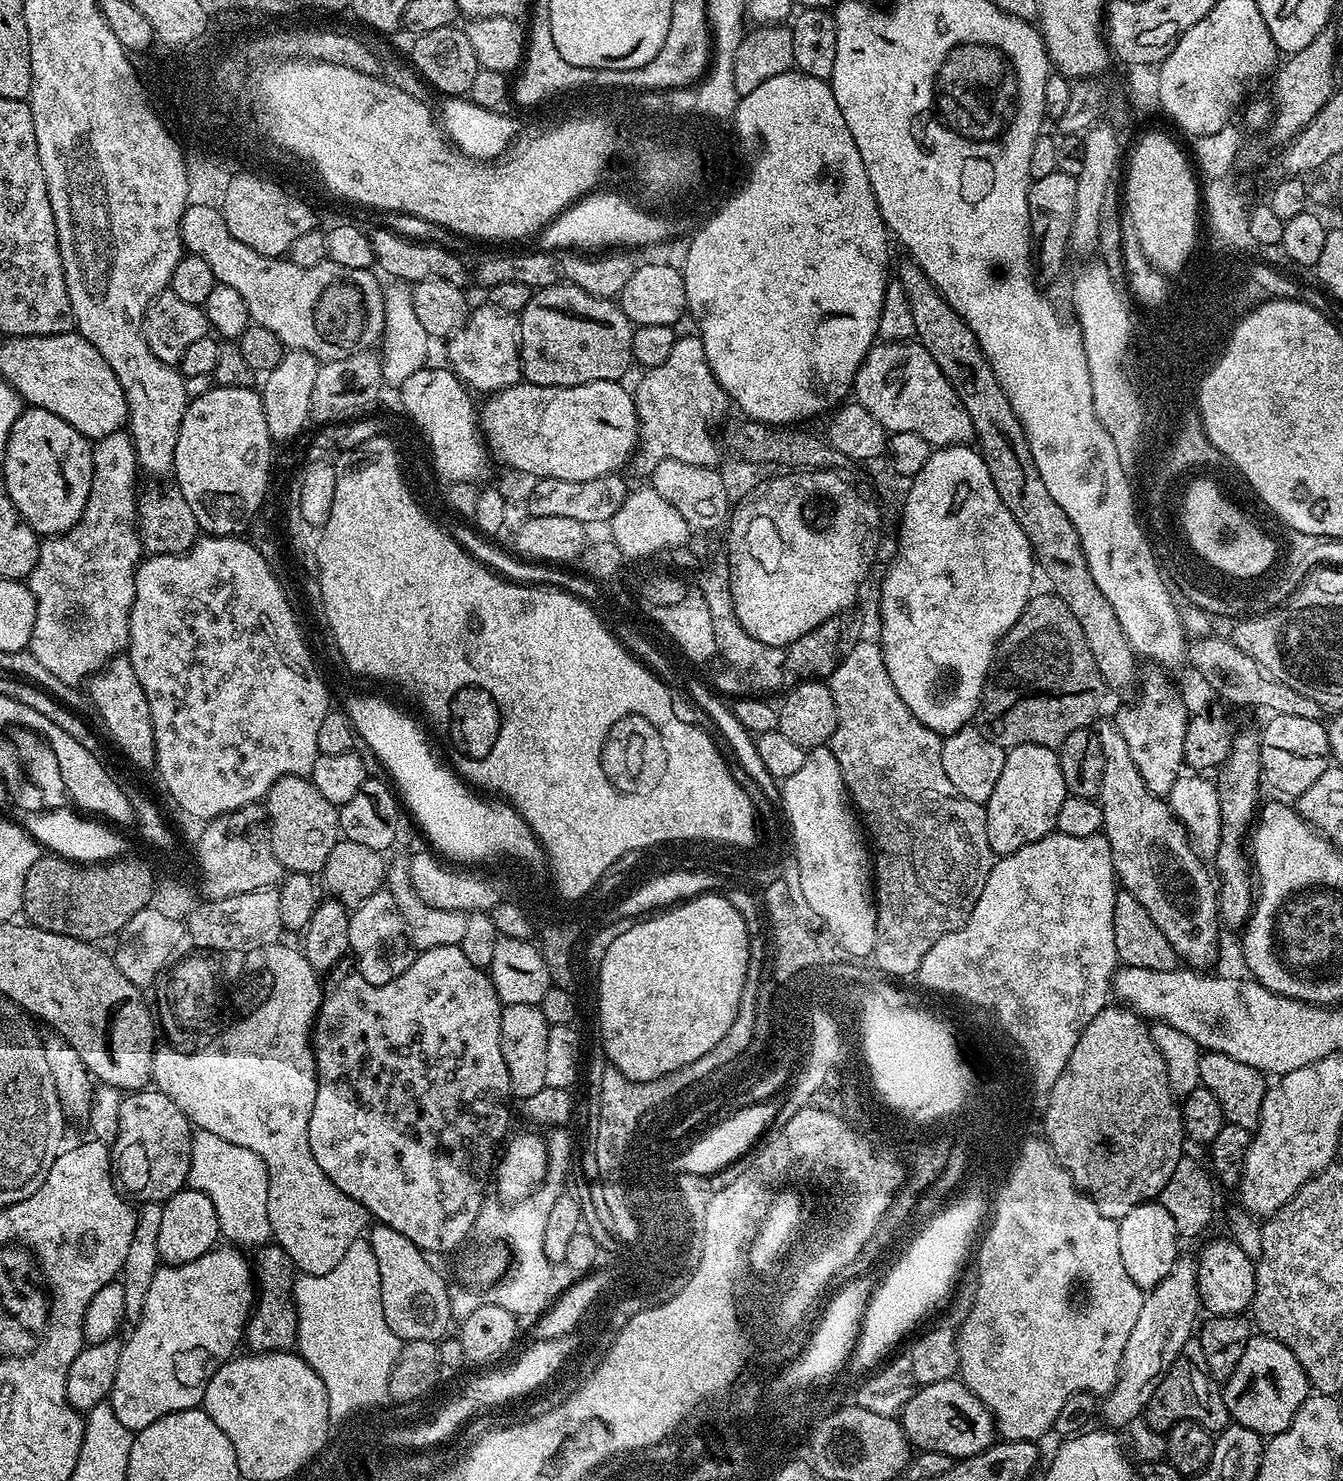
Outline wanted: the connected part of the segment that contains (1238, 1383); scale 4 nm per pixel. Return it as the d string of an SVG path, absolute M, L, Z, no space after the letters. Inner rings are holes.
M1254 1334L1249 1338L1238 1366L1234 1366L1228 1379L1223 1381L1222 1391L1226 1410L1235 1423L1254 1430L1261 1438L1271 1438L1282 1434L1282 1430L1286 1430L1286 1426L1294 1422L1294 1414L1298 1414L1298 1406L1302 1406L1302 1402L1306 1402L1310 1394L1310 1385L1308 1375L1302 1370L1302 1362L1298 1362L1298 1358L1294 1358L1294 1354L1290 1354L1290 1350L1282 1346L1282 1342L1269 1336Z

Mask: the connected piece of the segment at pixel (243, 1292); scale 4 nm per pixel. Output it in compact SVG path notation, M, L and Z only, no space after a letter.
M216 1246L211 1251L199 1257L196 1261L180 1267L161 1267L159 1271L153 1274L153 1281L150 1284L149 1294L146 1295L146 1302L142 1310L141 1320L131 1329L132 1337L127 1341L123 1341L120 1349L120 1357L118 1358L118 1374L114 1378L114 1386L112 1387L112 1395L110 1397L114 1414L118 1416L118 1421L122 1422L133 1434L141 1432L146 1426L150 1426L150 1422L158 1422L158 1418L162 1418L171 1412L178 1410L186 1410L187 1408L197 1407L204 1399L204 1386L217 1370L225 1364L227 1360L233 1359L237 1355L236 1347L242 1344L246 1336L248 1326L248 1318L252 1315L254 1307L254 1272L244 1261L244 1256L240 1252L235 1252L232 1248L222 1248Z

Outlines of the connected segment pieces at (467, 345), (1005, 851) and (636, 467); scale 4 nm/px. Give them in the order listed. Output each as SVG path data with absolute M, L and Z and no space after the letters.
M487 302L481 304L481 308L471 309L462 330L447 341L447 363L473 393L491 394L521 383L520 317L514 312L498 310Z
M1023 744L1017 748L1007 749L1004 753L1002 774L998 774L998 783L994 785L994 794L990 794L984 809L986 834L990 838L993 853L997 857L1009 856L1011 852L1030 842L1038 842L1043 836L1053 835L1056 819L1066 797L1068 797L1068 787L1062 778L1062 766L1057 749L1034 746L1033 744Z
M681 335L674 342L674 350L670 350L670 358L662 366L647 369L643 375L640 385L634 388L640 436L630 468L644 478L651 477L653 470L667 460L715 469L720 456L722 460L722 448L717 434L712 433L712 424L727 414L730 401L714 378L710 362L706 362L706 350L699 335Z

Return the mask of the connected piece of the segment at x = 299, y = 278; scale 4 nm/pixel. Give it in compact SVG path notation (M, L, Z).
M189 204L180 223L180 238L191 255L206 258L219 283L231 286L233 290L238 290L238 294L242 294L251 323L266 326L266 330L278 334L285 349L309 352L317 361L325 362L367 353L381 343L384 335L385 289L380 288L381 277L375 271L338 266L338 262L327 258L318 265L298 266L289 258L258 254L258 250L250 250L250 246L238 242L238 238L229 234L223 211L214 206Z

